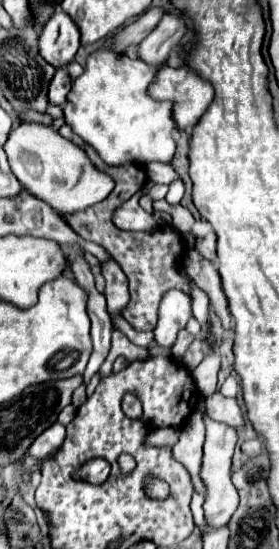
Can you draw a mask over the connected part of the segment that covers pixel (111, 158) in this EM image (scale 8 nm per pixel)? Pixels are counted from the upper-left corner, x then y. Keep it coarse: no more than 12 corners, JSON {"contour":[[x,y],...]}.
{"contour":[[95,51],[65,123],[109,165],[169,163],[157,67]]}

